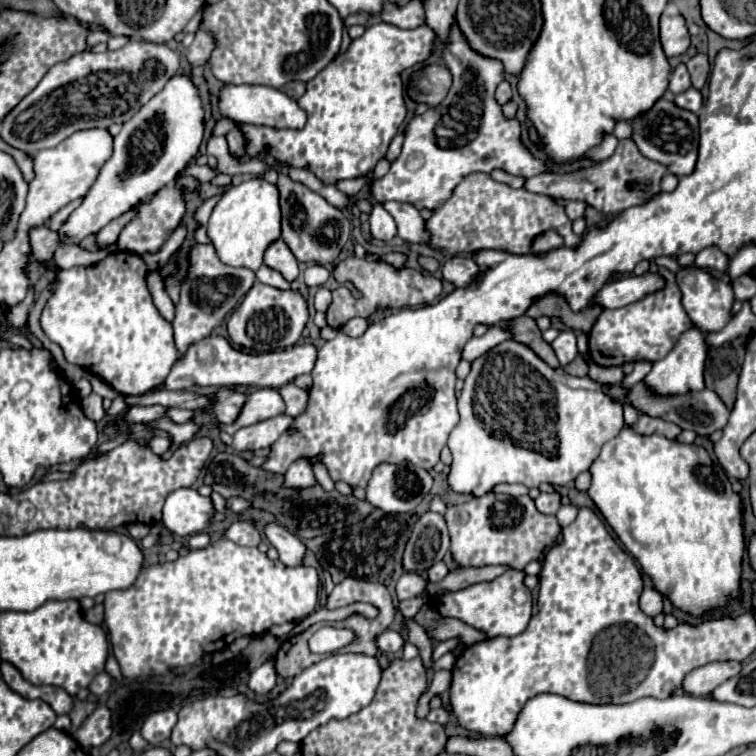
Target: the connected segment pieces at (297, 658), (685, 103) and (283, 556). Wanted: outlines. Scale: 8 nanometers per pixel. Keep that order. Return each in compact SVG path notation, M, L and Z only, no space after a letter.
M316 623L312 625L310 629L306 629L304 633L296 635L296 637L290 637L286 643L280 645L278 653L276 653L276 661L274 661L274 667L278 667L278 675L284 677L284 679L290 679L290 677L296 677L300 675L306 667L310 667L312 663L320 661L322 657L320 655L314 655L310 649L308 649L308 639L322 627L322 623Z
M690 87L688 91L684 91L684 93L680 93L680 95L674 95L672 99L674 99L674 103L676 103L678 107L688 109L688 111L694 111L694 113L698 113L698 111L702 109L702 105L704 105L700 91L694 89L694 87Z
M268 523L264 525L264 537L268 539L268 543L272 547L276 547L278 555L280 555L280 561L284 565L290 565L290 567L296 567L296 565L302 565L302 559L304 559L304 553L306 553L306 547L304 543L292 535L290 531L286 531L284 527L280 527L278 523Z

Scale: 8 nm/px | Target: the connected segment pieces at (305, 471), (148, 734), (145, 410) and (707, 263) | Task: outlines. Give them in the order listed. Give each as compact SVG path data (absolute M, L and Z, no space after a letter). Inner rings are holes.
M296 459L292 465L290 465L290 471L286 471L286 487L310 487L314 485L316 479L314 479L314 473L312 473L312 467L310 467L310 461L308 459Z
M172 709L158 711L156 715L150 715L144 721L144 727L140 729L140 733L150 745L160 745L170 737L174 725L176 725L176 713Z
M136 405L136 407L132 407L130 411L128 411L128 415L124 417L124 421L126 423L130 423L130 425L138 425L138 423L148 423L148 421L154 421L154 419L158 419L158 417L162 417L164 415L164 407L160 407L160 405L150 405L150 407L142 407L142 405Z
M706 247L696 255L694 265L696 267L712 267L718 271L728 271L728 257L718 247Z

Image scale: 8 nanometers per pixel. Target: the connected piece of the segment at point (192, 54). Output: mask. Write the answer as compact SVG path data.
M198 31L192 45L188 47L186 51L186 59L190 63L190 67L198 67L198 65L206 65L210 53L212 53L212 47L214 47L214 41L208 33L204 31Z

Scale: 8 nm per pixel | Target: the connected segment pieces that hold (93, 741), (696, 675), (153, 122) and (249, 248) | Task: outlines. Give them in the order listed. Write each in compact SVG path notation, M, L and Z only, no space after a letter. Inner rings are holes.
M100 705L82 725L80 729L74 733L74 739L82 745L82 747L96 747L102 745L112 733L112 725L110 725L110 715L108 715L108 707Z
M738 661L708 663L708 665L698 667L688 673L682 681L682 689L684 689L684 693L688 693L692 697L704 697L704 695L712 693L720 683L732 679L738 673L740 673Z
M174 75L166 87L152 97L122 131L114 137L114 153L102 167L96 183L86 193L82 205L60 227L62 243L80 243L84 237L98 233L112 219L126 213L140 199L154 195L194 159L204 141L204 109L198 89L188 75Z
M252 177L226 189L212 209L206 227L212 247L222 263L256 271L262 265L262 255L268 245L280 237L280 205L276 185L270 185L262 177Z

